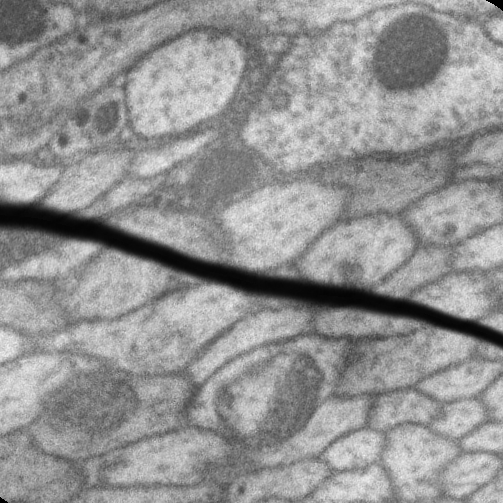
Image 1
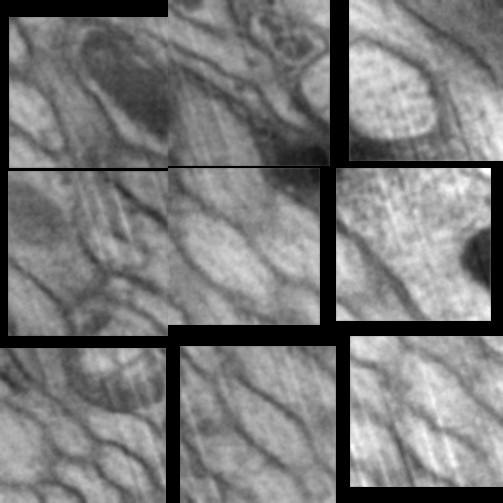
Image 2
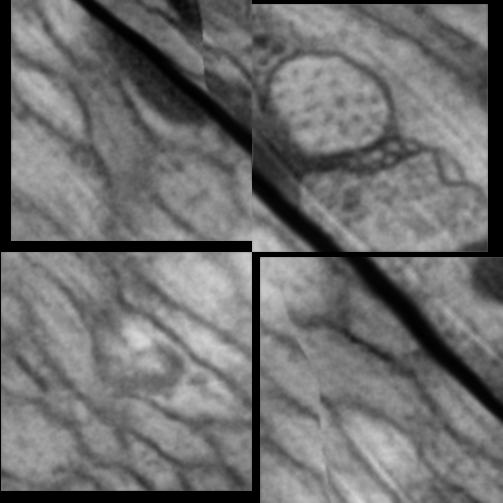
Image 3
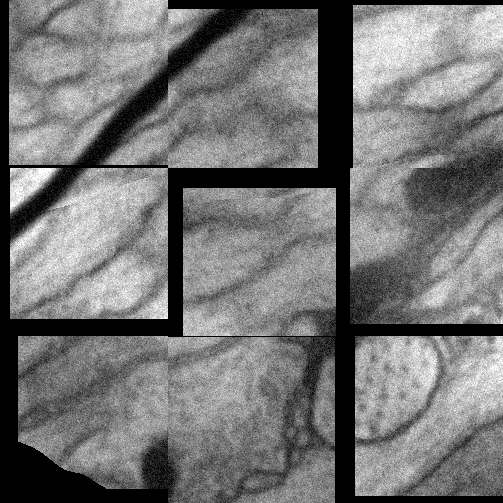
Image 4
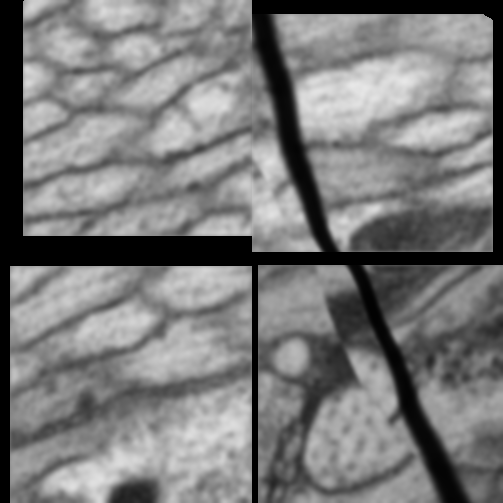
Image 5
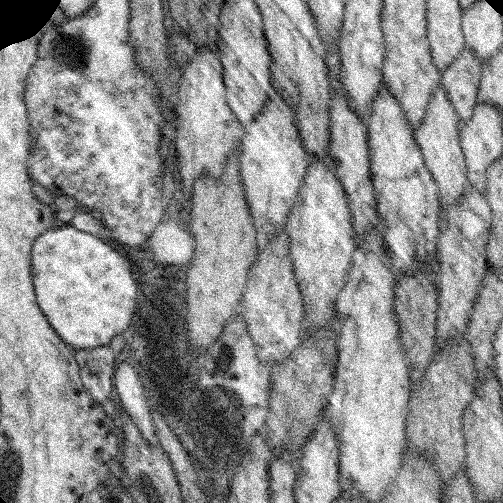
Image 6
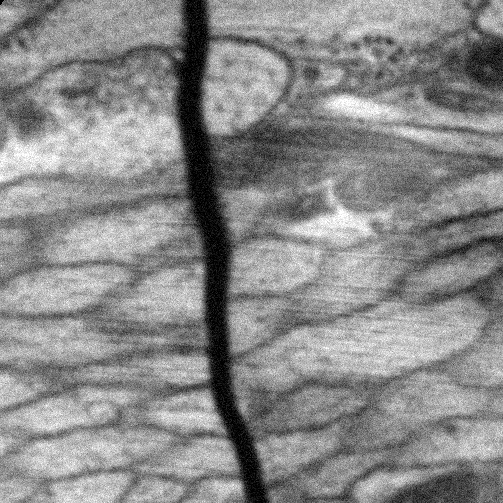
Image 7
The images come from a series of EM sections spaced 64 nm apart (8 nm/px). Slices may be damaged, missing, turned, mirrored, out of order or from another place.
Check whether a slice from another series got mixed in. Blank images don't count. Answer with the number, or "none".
none

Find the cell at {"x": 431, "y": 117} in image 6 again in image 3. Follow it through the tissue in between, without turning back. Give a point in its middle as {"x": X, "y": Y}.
{"x": 177, "y": 439}

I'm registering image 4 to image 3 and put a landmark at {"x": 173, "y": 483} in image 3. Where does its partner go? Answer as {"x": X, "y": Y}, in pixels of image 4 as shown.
{"x": 68, "y": 105}

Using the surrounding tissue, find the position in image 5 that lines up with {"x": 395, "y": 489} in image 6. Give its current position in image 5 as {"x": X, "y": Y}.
{"x": 413, "y": 54}

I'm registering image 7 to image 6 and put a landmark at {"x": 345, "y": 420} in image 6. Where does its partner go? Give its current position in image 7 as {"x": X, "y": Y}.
{"x": 419, "y": 306}

